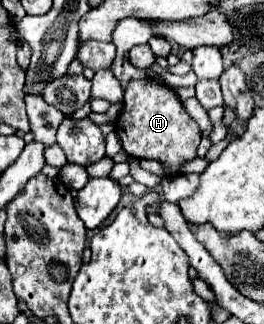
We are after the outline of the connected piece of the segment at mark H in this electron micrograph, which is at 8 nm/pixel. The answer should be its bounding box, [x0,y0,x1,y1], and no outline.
[115,78,201,170]

